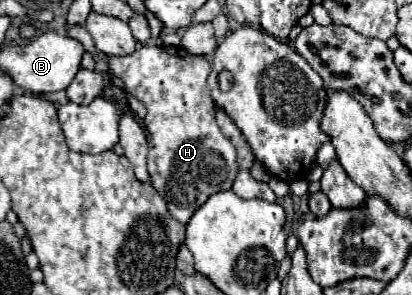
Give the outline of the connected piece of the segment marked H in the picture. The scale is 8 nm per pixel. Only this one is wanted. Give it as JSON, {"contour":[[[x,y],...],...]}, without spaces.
{"contour":[[[67,25],[67,35],[77,39],[87,53],[93,55],[95,63],[107,61],[109,73],[119,77],[125,83],[127,93],[137,97],[145,107],[147,107],[147,117],[145,117],[145,127],[149,131],[151,147],[149,147],[149,157],[147,157],[147,171],[151,175],[151,185],[159,191],[159,195],[165,199],[169,213],[183,225],[189,223],[193,213],[213,195],[219,191],[231,189],[235,175],[239,171],[237,163],[237,151],[233,143],[223,135],[219,125],[215,123],[215,103],[211,99],[209,87],[207,87],[207,77],[211,73],[211,63],[205,57],[195,57],[183,51],[181,47],[165,47],[165,45],[155,45],[147,43],[139,47],[131,55],[123,57],[113,57],[105,55],[99,49],[95,49],[93,39],[85,25]]]}

